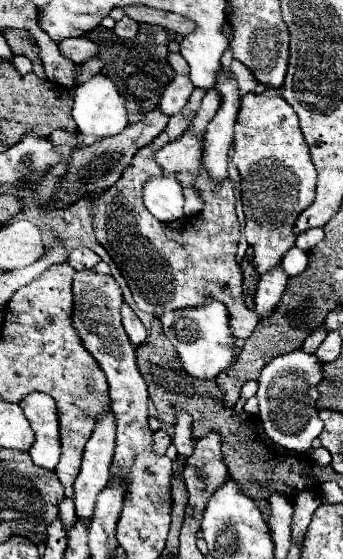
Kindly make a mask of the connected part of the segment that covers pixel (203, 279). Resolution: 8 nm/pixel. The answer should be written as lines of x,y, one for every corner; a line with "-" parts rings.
195,88
183,110
171,116
167,130
159,134
153,140
153,144
139,150
131,160
131,164
127,166
127,170
123,172
123,176
111,188
107,188
99,198
93,200
95,234
97,240
111,254
115,264
119,266
123,278
127,280
127,286
133,292
139,310
161,316
163,312
169,310
203,306
207,298
215,298
229,310
231,334
235,338
247,338
255,330
259,318
243,302
243,274
240,264
235,260
241,229
236,214
235,186
229,178
229,173
225,182
217,184
209,180
205,168
201,170
199,180
195,180
195,186
203,190
205,208
197,216
181,218
177,222
167,224
155,220
151,212
145,210
143,204
143,184
147,182
147,176
163,174
163,170
154,161
153,154
157,148
168,144
171,138
183,134
183,130
195,116
203,96
205,92
201,88

